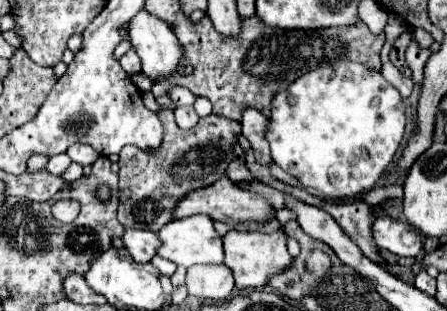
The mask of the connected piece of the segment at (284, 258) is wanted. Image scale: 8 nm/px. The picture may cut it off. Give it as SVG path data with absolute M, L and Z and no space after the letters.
M284 208L276 211L276 218L282 224L282 229L269 233L259 233L259 231L229 231L223 237L223 247L225 247L225 265L233 271L235 275L235 287L237 289L247 289L247 287L261 287L267 283L269 275L275 275L283 271L293 259L287 253L287 235L283 230L286 222L295 220L296 215Z

